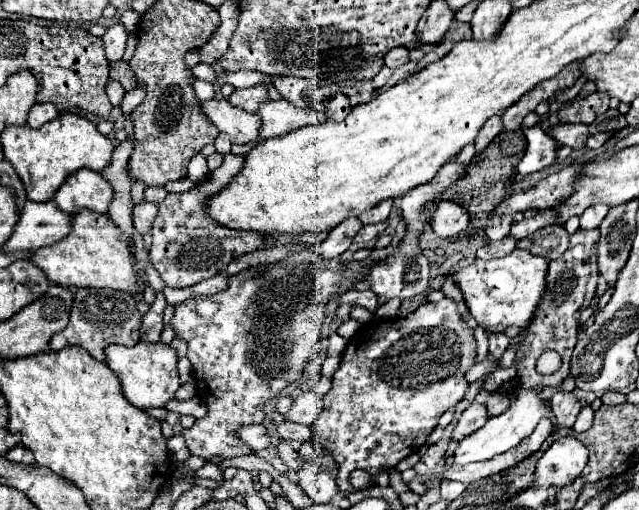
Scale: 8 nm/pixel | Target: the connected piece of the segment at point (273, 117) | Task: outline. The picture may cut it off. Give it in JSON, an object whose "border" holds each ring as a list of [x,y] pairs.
{"border":[[[267,100],[263,106],[259,106],[257,112],[263,120],[263,126],[259,130],[261,138],[275,138],[275,136],[285,136],[297,128],[303,126],[317,126],[327,120],[327,116],[319,110],[307,110],[307,108],[297,108],[291,106],[287,100]]]}

